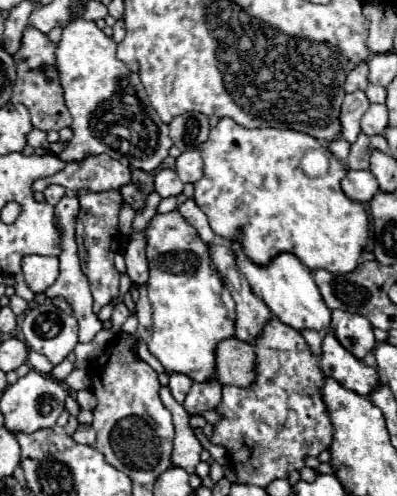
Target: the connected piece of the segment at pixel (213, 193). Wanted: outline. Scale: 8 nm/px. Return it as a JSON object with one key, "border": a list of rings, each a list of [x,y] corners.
{"border":[[[221,119],[219,123],[217,123],[217,127],[213,127],[211,129],[211,133],[209,133],[209,139],[199,147],[199,153],[201,153],[201,157],[203,157],[203,163],[205,163],[205,175],[203,175],[203,179],[199,179],[197,183],[195,183],[195,203],[203,209],[203,213],[207,215],[207,219],[209,219],[209,225],[211,225],[211,229],[217,233],[217,235],[221,235],[223,239],[239,239],[241,241],[241,245],[243,245],[243,249],[245,249],[245,253],[247,253],[247,257],[251,259],[251,261],[255,261],[255,263],[259,263],[259,265],[267,265],[269,261],[271,261],[271,257],[275,257],[275,255],[279,255],[279,253],[283,253],[283,251],[287,251],[287,253],[293,253],[293,255],[297,255],[297,259],[303,263],[303,265],[307,265],[309,269],[327,269],[327,271],[331,271],[331,273],[349,273],[349,271],[353,271],[357,265],[359,265],[359,255],[361,255],[361,251],[363,251],[363,247],[365,247],[365,243],[367,243],[367,237],[369,237],[369,219],[367,219],[367,213],[365,213],[365,209],[363,209],[363,205],[361,203],[357,203],[357,201],[353,201],[353,199],[349,199],[343,191],[341,191],[341,179],[345,177],[345,169],[343,169],[343,165],[329,153],[329,171],[325,173],[325,175],[321,175],[321,177],[307,177],[305,173],[303,173],[303,169],[299,167],[299,161],[301,161],[301,157],[309,151],[309,149],[317,149],[317,147],[321,147],[321,143],[317,141],[317,139],[313,139],[313,137],[309,137],[309,135],[301,135],[301,133],[297,133],[297,131],[289,131],[289,129],[247,129],[247,127],[241,127],[241,125],[237,125],[233,119]]]}

